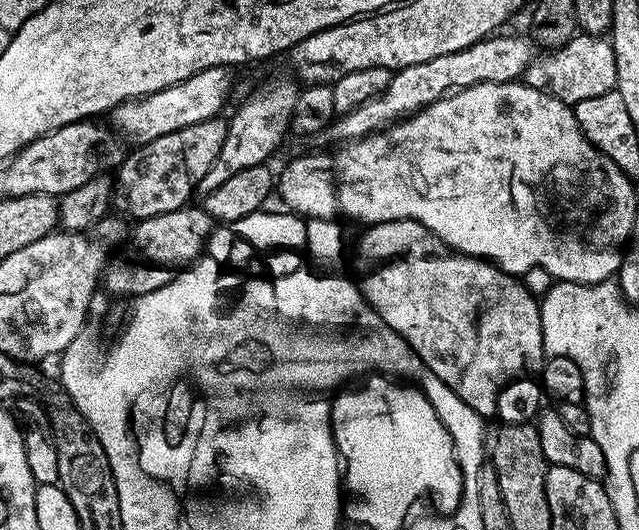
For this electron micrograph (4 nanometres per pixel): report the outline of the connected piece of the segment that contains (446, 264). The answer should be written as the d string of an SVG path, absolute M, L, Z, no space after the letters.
M414 220L377 222L365 230L368 231L356 246L356 266L360 270L367 266L372 269L366 285L366 297L372 311L382 316L382 320L418 352L426 368L466 400L481 418L523 423L535 419L542 406L538 375L546 361L537 295L531 294L519 277L482 258L459 254Z

